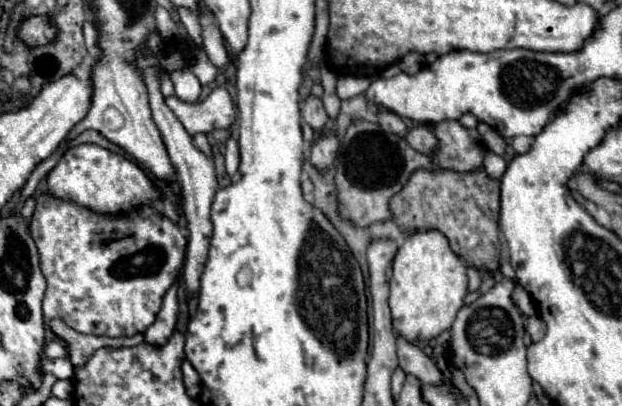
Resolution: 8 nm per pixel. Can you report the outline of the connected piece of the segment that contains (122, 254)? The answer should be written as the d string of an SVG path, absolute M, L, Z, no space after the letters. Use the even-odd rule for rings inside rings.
M46 193L40 195L40 201L36 199L30 233L34 241L38 237L40 269L48 281L48 289L44 295L44 317L46 319L60 317L66 325L70 325L78 333L108 335L108 337L132 337L136 333L144 333L154 323L164 293L172 287L184 265L184 253L186 253L184 231L178 229L176 223L164 219L150 205L142 205L128 213L102 215L94 213L92 209L80 207L72 201L64 201Z

